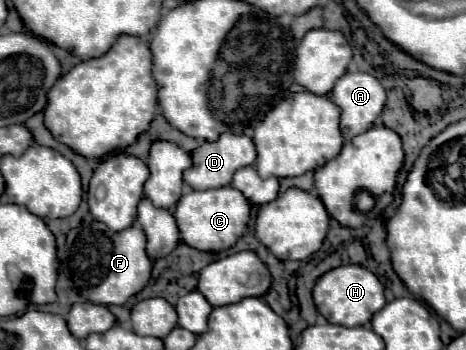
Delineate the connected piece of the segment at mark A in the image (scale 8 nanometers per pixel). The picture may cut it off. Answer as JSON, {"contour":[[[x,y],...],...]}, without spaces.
{"contour":[[[347,72],[331,90],[333,102],[341,108],[341,132],[345,140],[367,132],[381,114],[387,94],[381,82],[367,72]]]}

